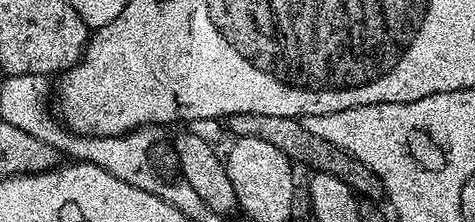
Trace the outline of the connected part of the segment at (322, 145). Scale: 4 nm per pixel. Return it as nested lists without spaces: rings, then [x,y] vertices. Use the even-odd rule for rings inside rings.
[[[239,112],[227,117],[226,124],[233,132],[231,134],[233,137],[258,138],[261,142],[270,142],[270,146],[278,146],[278,150],[282,150],[282,154],[286,154],[286,158],[291,160],[293,165],[300,167],[301,164],[302,167],[308,168],[307,170],[312,172],[334,174],[334,178],[346,182],[346,186],[350,186],[357,197],[369,196],[372,200],[381,201],[385,199],[386,193],[382,182],[378,178],[378,174],[374,174],[374,170],[370,170],[370,166],[358,162],[358,158],[354,158],[334,142],[326,142],[326,138],[318,138],[318,134],[306,130],[306,126],[302,126],[300,119],[295,116]]]

